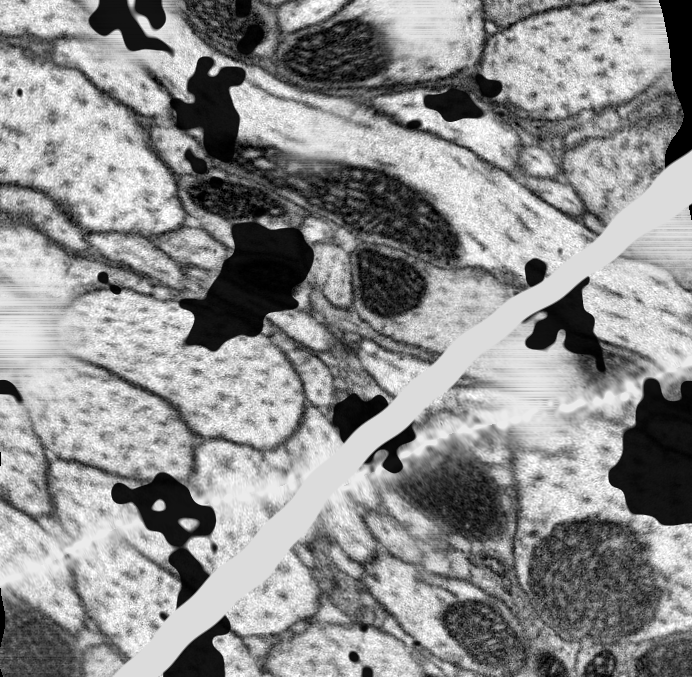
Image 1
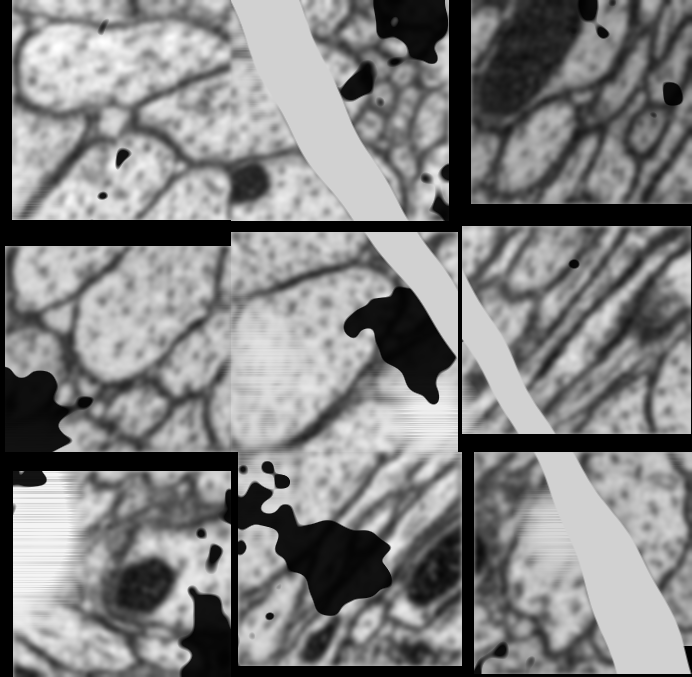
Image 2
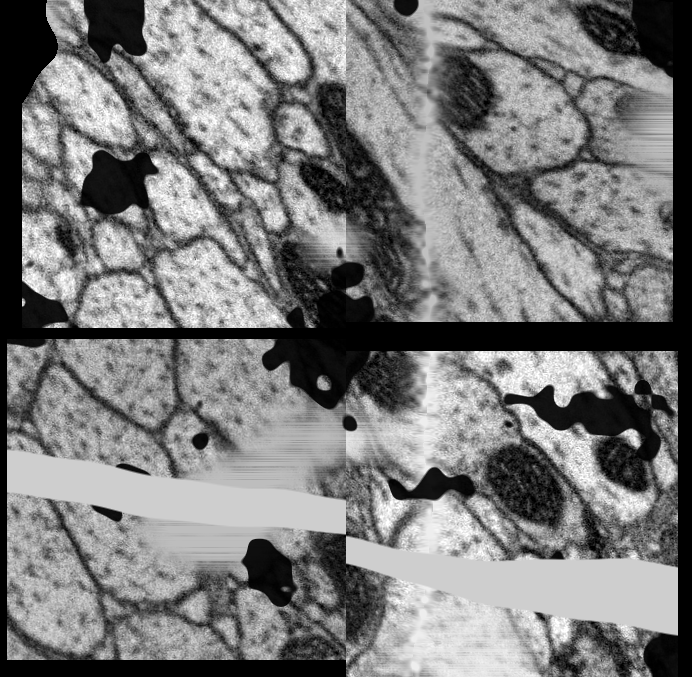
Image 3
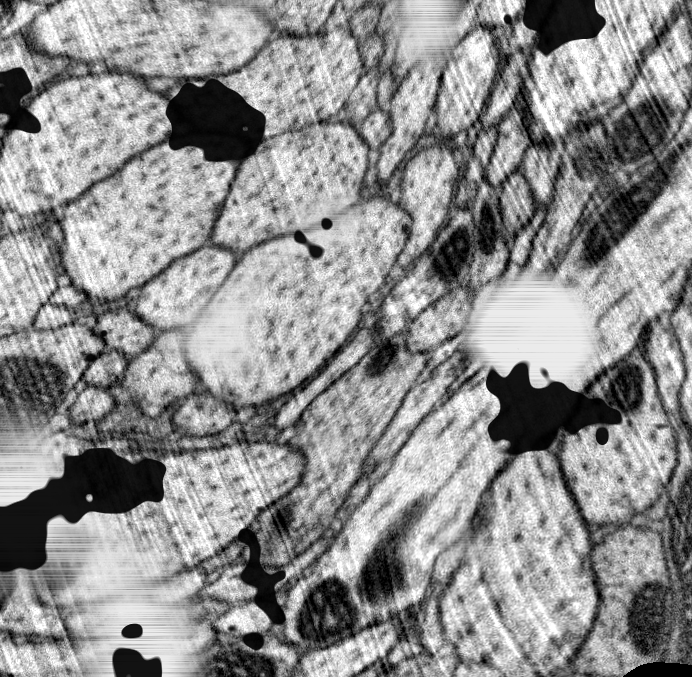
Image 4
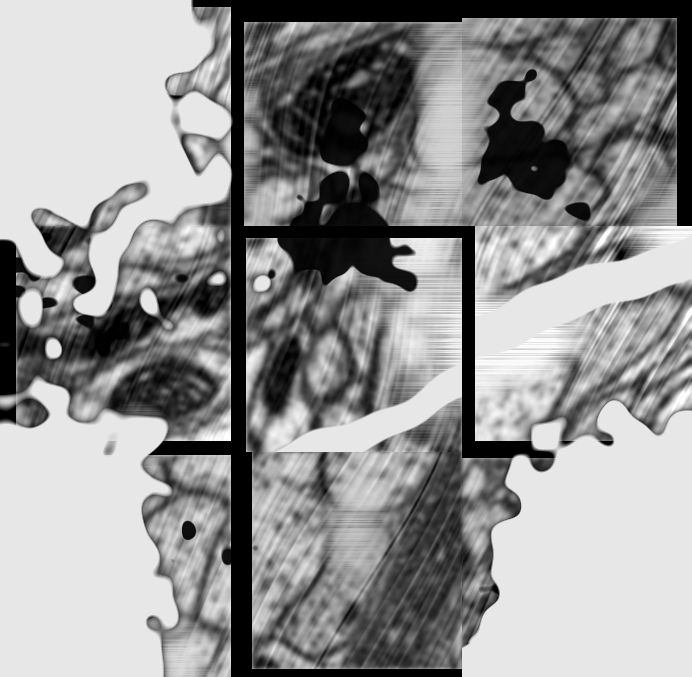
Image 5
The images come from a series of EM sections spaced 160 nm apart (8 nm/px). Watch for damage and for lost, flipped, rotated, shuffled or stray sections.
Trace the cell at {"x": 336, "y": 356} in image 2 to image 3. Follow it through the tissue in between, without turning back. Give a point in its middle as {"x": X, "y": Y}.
{"x": 239, "y": 363}

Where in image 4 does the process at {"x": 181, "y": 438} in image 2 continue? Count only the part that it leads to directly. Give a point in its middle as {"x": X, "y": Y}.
{"x": 167, "y": 373}

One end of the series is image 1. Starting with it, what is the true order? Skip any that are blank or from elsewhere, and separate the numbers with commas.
1, 3, 4, 5, 2

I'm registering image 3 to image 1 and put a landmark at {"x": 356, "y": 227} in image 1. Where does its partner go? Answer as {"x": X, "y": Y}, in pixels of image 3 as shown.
{"x": 392, "y": 295}

